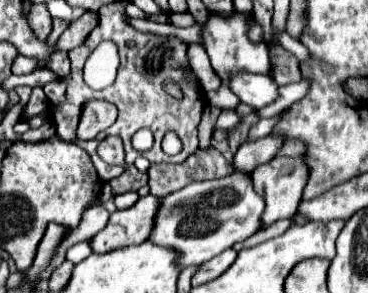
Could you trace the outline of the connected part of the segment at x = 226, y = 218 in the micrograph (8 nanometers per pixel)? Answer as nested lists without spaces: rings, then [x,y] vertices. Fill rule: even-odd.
[[[231,173],[229,177],[211,179],[203,183],[189,183],[177,193],[161,199],[155,229],[149,241],[181,249],[181,267],[201,265],[235,243],[249,239],[261,231],[261,213],[265,201],[255,193],[251,177],[247,173]]]

